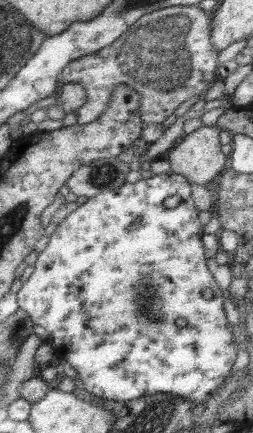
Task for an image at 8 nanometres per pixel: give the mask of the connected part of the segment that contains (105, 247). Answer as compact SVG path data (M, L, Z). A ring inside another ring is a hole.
M167 172L153 175L146 180L138 180L134 184L124 183L114 190L103 191L88 198L84 203L78 205L76 210L70 212L60 224L56 225L55 231L50 235L49 242L42 251L38 252L36 263L33 265L34 270L16 293L20 310L25 312L33 324L42 326L48 332L45 341L54 347L58 359L66 360L74 368L77 377L83 384L83 390L88 392L90 397L124 402L164 393L172 394L185 402L202 404L210 397L211 393L216 393L220 384L223 384L223 380L230 373L230 368L232 368L236 358L237 346L234 345L231 330L224 317L222 290L212 279L212 273L208 270L205 262L204 248L201 242L203 225L198 221L199 210L195 207L190 192L190 184L184 179L184 176ZM173 195L180 197L180 203L174 208L165 208L162 205L162 200ZM204 290L210 290L212 298L209 300L203 298L202 292ZM140 302L150 302L148 304L150 308L142 310ZM177 318L184 318L186 325L178 327L174 323Z

